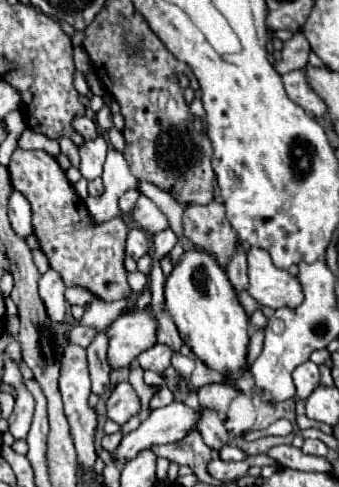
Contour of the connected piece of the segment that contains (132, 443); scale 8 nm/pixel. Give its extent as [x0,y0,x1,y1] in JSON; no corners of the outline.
[112,401,196,463]

